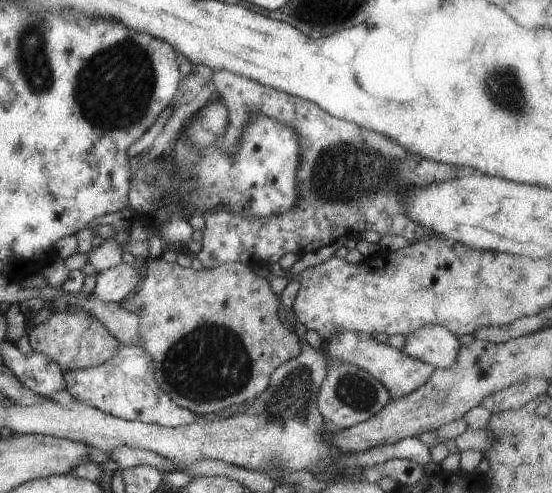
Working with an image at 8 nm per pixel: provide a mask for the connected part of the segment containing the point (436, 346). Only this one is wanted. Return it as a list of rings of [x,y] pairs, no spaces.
[[[441,324],[423,325],[405,336],[401,351],[434,368],[445,369],[456,361],[460,347],[457,338],[458,336]]]

